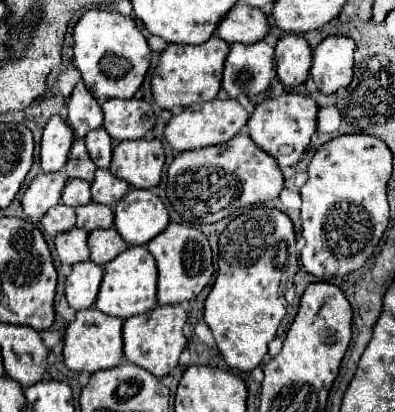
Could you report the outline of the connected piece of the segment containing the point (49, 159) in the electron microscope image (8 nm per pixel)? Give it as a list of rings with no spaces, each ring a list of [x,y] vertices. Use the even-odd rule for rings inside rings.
[[[54,115],[42,133],[42,149],[40,149],[42,171],[46,173],[60,171],[68,161],[72,143],[74,143],[72,127],[64,117]]]

